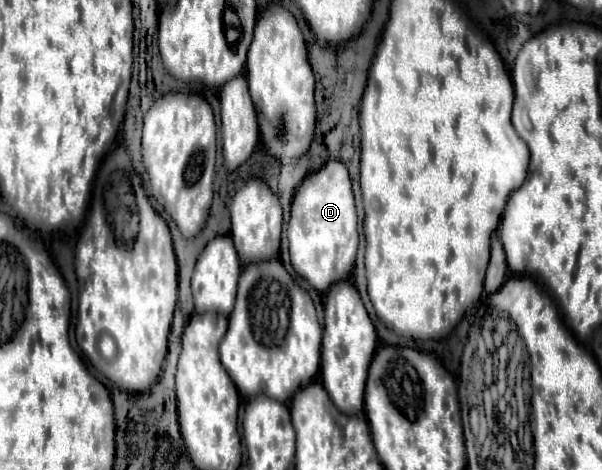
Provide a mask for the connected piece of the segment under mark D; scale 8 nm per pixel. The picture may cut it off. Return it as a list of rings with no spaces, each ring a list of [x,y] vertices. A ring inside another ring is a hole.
[[[331,161],[299,185],[291,207],[287,235],[293,269],[319,293],[327,293],[331,285],[347,281],[351,277],[359,247],[359,235],[351,181],[343,163]]]

